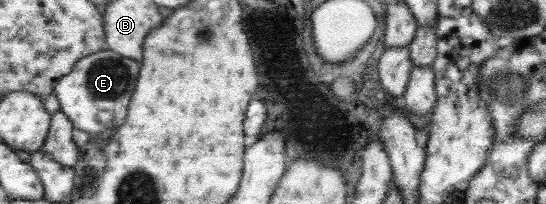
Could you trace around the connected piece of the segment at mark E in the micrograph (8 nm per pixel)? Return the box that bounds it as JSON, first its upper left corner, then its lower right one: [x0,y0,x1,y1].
[54,49,140,134]

